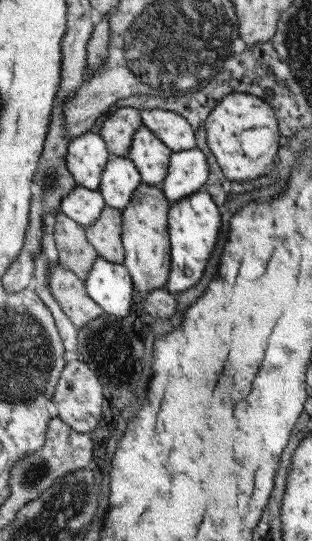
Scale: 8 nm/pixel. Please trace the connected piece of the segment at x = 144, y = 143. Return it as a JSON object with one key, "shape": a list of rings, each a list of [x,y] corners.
{"shape":[[[143,125],[133,136],[127,157],[137,166],[142,183],[159,186],[159,189],[162,189],[173,152],[147,126]]]}

